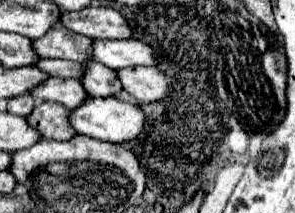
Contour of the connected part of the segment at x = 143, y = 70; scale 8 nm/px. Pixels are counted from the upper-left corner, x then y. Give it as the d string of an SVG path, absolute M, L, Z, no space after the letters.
M127 67L117 73L123 89L139 103L157 103L169 95L171 77L157 67Z

